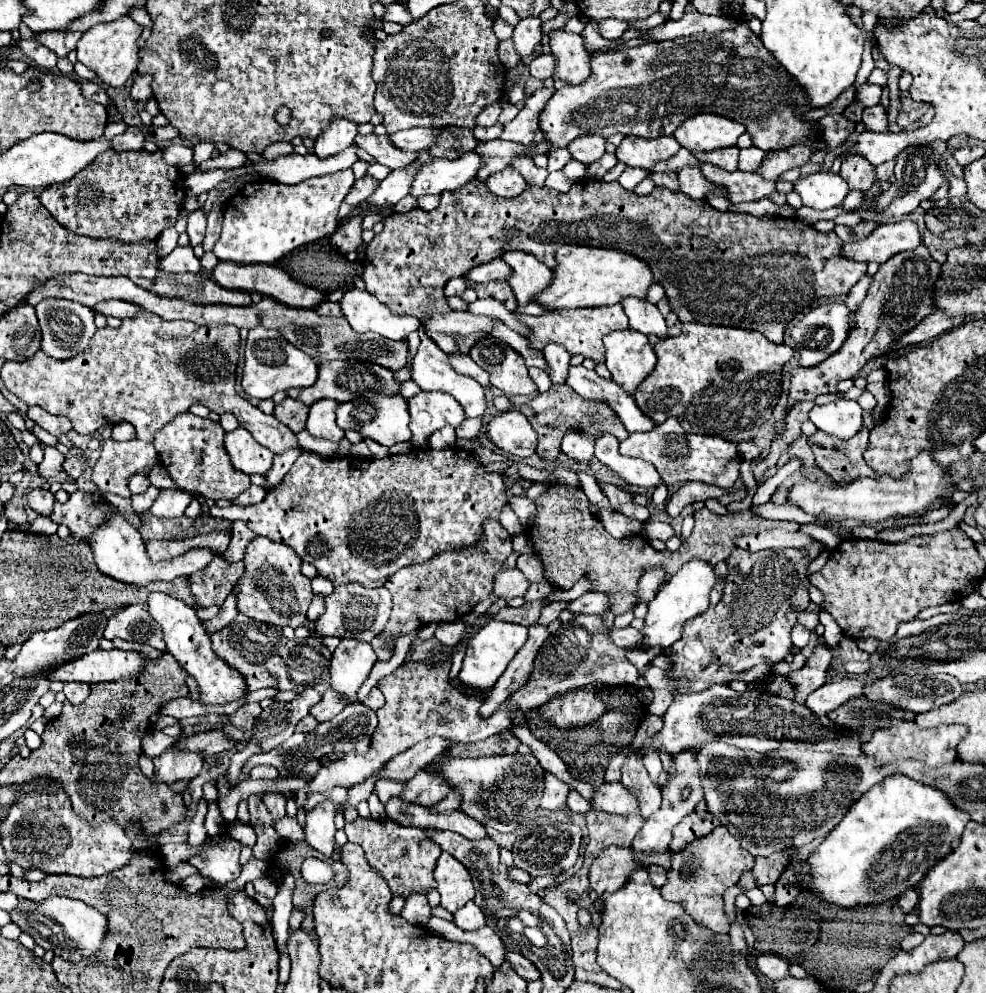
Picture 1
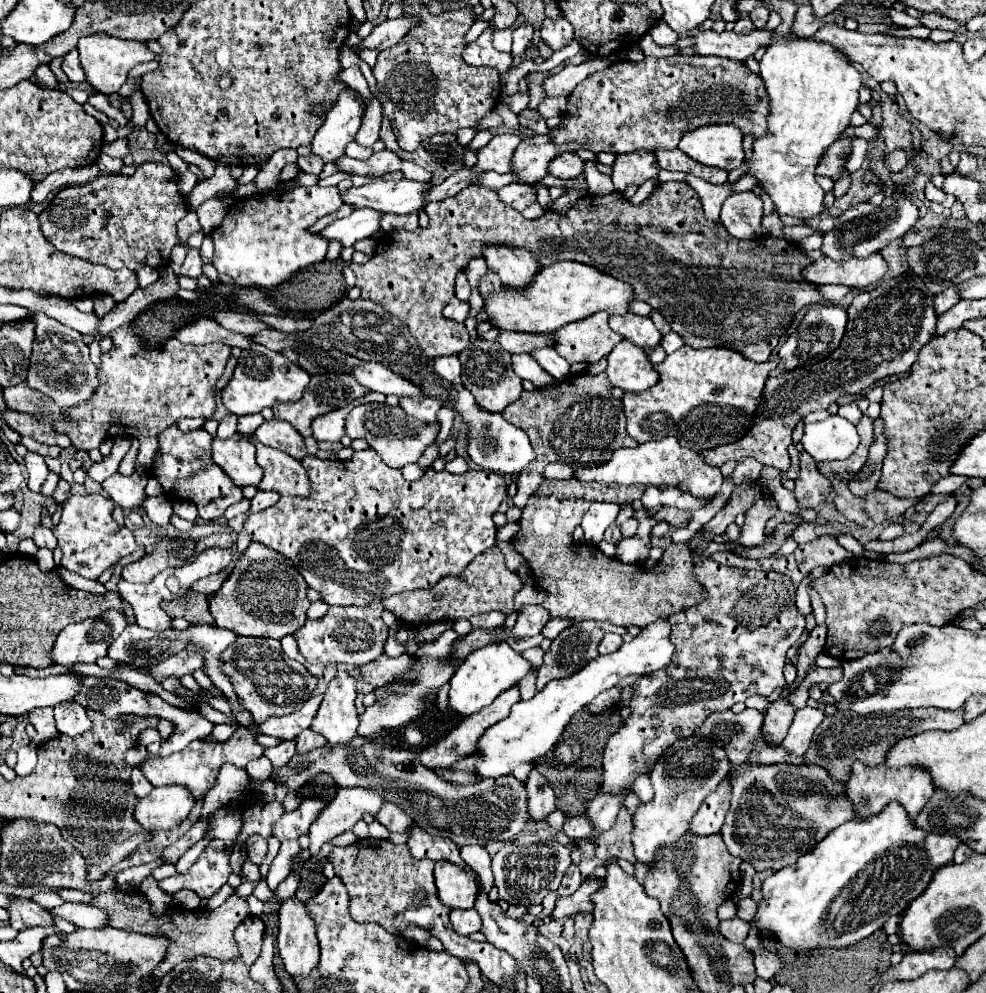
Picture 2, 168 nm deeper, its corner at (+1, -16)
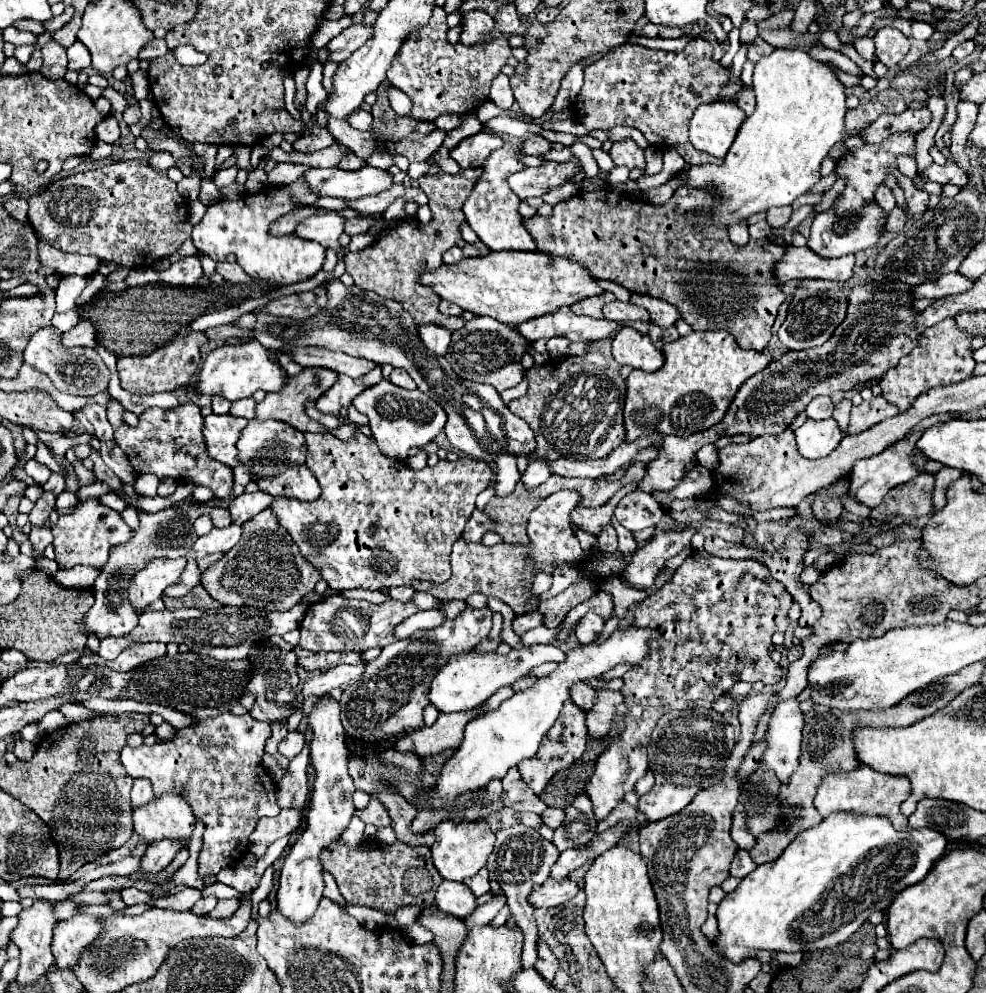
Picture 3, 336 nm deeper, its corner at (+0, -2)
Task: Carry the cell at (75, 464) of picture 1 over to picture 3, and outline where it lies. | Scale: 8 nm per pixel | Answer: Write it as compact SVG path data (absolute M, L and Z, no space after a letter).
M44 492L44 494L36 500L34 510L30 512L30 524L32 524L32 526L44 526L44 520L48 518L50 510L54 508L54 500L56 500L54 492Z

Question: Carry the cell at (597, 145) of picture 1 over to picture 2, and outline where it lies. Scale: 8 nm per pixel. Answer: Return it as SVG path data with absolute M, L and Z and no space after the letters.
M561 154L549 162L549 174L555 178L577 178L583 172L583 160L577 154Z

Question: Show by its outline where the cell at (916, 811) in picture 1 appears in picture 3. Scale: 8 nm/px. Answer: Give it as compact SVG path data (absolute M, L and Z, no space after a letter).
M834 812L830 814L828 818L824 818L818 826L814 828L808 828L804 832L800 832L792 842L790 846L784 850L784 854L780 858L776 858L772 864L766 862L766 864L760 864L754 872L750 872L734 892L726 894L726 898L718 904L718 912L716 912L716 918L718 918L718 928L720 928L720 936L716 940L716 946L718 946L718 952L726 954L726 958L730 958L732 962L740 962L744 958L752 958L756 950L772 950L772 952L808 952L808 950L826 950L826 948L832 948L832 946L838 946L842 942L846 942L866 920L868 916L874 912L874 910L886 910L892 900L896 898L896 894L900 894L904 888L912 886L912 884L918 884L930 870L932 866L942 858L944 850L946 850L946 844L948 844L948 838L932 828L920 828L920 830L914 830L910 826L902 828L902 830L896 830L890 822L890 818L886 816L864 816L864 814L854 814L854 812Z

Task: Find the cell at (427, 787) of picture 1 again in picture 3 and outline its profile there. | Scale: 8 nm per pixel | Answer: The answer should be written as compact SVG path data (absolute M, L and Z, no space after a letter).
M370 798L368 806L364 810L356 810L356 814L366 822L366 824L374 824L378 828L382 826L390 826L390 816L388 810L384 808L384 804L378 798Z

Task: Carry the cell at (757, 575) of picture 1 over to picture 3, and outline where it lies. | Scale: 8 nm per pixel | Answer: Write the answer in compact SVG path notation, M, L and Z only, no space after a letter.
M706 550L692 552L692 556L688 556L676 570L672 582L640 602L634 610L634 622L642 628L656 628L660 638L650 652L650 662L632 666L630 672L622 676L622 694L628 708L624 716L624 732L612 740L604 754L600 754L596 770L586 786L586 794L590 794L590 800L594 802L594 814L598 820L608 816L616 802L624 798L624 794L630 792L648 772L648 744L660 716L672 710L690 710L696 706L710 708L714 700L728 692L736 682L778 684L784 678L784 668L770 658L770 650L772 634L786 632L790 626L788 610L792 602L794 600L782 582L776 582L764 564L756 560L724 560L708 554Z

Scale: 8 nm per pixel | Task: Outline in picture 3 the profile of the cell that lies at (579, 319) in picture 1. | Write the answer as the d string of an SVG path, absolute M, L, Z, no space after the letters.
M592 296L592 298L586 298L586 300L570 306L570 308L572 308L574 314L584 314L584 316L590 316L590 318L604 318L602 316L604 304L606 304L604 296Z

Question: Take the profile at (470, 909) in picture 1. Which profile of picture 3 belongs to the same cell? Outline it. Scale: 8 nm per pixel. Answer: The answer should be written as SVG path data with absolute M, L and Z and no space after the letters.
M442 882L438 886L438 910L456 918L466 918L476 910L476 896L464 882Z

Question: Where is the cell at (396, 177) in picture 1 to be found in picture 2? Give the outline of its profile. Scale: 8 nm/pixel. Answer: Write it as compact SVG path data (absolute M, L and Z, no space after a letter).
M359 208L353 210L351 216L331 222L319 234L325 236L325 240L337 240L341 246L353 246L357 240L369 238L375 230L379 230L379 218L381 212Z

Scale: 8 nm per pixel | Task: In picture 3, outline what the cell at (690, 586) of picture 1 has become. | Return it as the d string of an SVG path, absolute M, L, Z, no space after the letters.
M634 624L612 632L602 644L576 646L566 654L566 660L558 664L554 672L544 678L538 678L530 688L516 692L512 698L504 700L496 710L484 712L466 726L466 734L462 744L456 748L456 754L444 764L442 774L428 802L432 806L430 812L422 810L412 822L412 830L416 834L426 832L438 826L442 820L448 820L448 812L442 808L446 800L454 800L458 794L466 790L478 790L486 786L492 778L504 778L512 766L518 766L520 760L536 756L542 738L548 734L556 718L560 716L562 704L570 700L570 688L578 680L600 678L604 672L616 668L618 664L642 664L650 658L650 644L658 640L658 630L654 628L638 628Z

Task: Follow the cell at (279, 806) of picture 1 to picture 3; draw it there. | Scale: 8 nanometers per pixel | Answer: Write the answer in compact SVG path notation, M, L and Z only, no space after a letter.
M224 712L214 718L198 720L190 728L178 730L170 740L158 740L154 746L140 744L136 748L124 746L120 760L126 772L134 778L148 778L154 786L154 794L164 794L168 790L178 792L188 800L192 806L192 812L206 824L204 830L204 846L200 850L198 858L198 874L218 874L222 868L230 866L238 858L242 858L242 852L248 848L248 836L256 828L258 820L264 816L276 816L280 812L280 806L276 802L276 784L272 776L262 766L264 746L270 738L270 724L254 720L248 714L234 716L230 712Z

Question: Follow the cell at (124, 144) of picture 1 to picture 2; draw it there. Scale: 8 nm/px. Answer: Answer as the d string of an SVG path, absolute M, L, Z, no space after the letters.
M117 138L109 144L103 146L103 152L107 156L113 156L113 158L123 158L125 154L129 154L129 148L127 148L127 138Z

